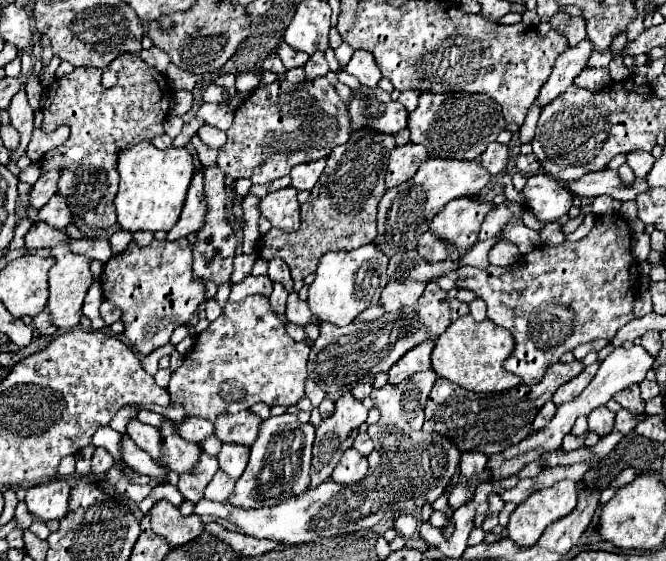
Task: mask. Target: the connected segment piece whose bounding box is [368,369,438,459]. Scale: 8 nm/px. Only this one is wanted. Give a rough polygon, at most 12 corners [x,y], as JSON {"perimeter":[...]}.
{"perimeter":[[434,369],[372,391],[374,447],[392,459],[422,429]]}

